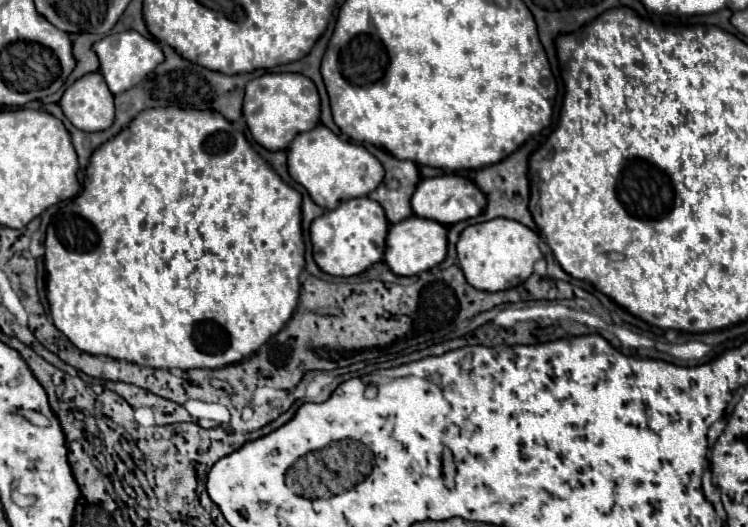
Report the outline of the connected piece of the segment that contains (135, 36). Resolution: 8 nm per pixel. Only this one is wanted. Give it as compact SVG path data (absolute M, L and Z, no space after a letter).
M126 30L126 32L104 36L92 46L92 50L98 54L100 74L104 76L112 94L120 94L122 90L128 90L130 86L136 86L138 82L142 82L142 78L146 78L146 74L150 74L150 70L154 70L154 66L158 66L164 58L160 46L144 38L136 30Z

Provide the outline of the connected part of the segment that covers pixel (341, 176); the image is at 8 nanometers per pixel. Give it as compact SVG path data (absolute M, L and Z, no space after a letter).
M322 124L310 132L296 134L286 154L288 174L308 190L312 202L328 210L338 208L340 202L368 196L382 182L382 164L364 146L342 140Z

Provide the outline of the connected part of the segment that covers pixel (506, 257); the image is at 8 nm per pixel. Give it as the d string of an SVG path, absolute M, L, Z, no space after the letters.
M494 218L488 222L480 222L462 230L460 240L456 244L458 250L458 264L468 280L478 290L498 292L508 290L522 284L532 272L534 262L542 258L540 252L540 238L528 226L508 218Z

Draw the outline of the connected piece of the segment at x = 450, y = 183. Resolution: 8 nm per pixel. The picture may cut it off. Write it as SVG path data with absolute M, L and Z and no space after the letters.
M458 174L424 178L424 180L420 180L420 184L416 186L414 196L412 196L412 210L416 216L436 220L444 226L456 224L466 218L474 218L484 210L484 206L486 206L486 196L478 190L478 186L474 186L472 180L458 176Z

